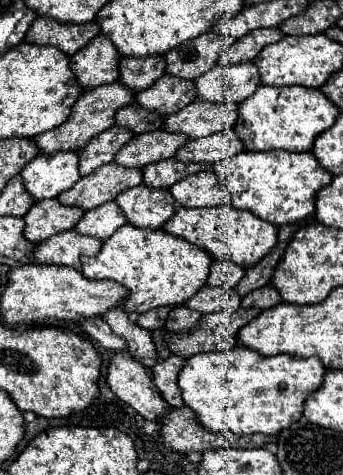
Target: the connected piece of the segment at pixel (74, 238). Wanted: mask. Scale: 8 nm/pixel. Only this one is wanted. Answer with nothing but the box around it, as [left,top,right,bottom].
[34,230,102,270]

